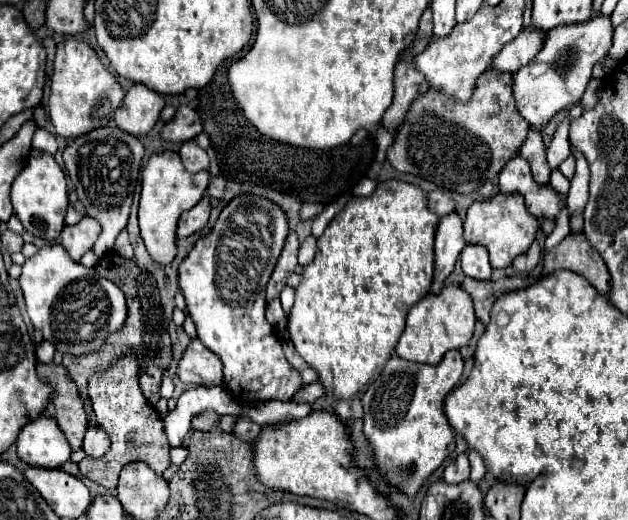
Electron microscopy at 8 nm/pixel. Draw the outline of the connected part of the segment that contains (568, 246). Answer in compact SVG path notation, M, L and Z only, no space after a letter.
M571 232L553 250L545 250L545 254L547 264L543 268L543 276L561 268L573 270L585 276L591 282L591 286L595 286L595 290L599 290L603 296L609 294L609 270L583 232Z

